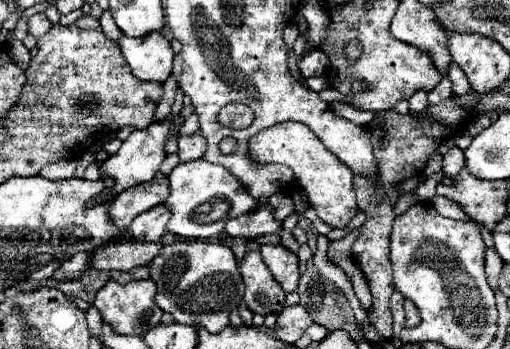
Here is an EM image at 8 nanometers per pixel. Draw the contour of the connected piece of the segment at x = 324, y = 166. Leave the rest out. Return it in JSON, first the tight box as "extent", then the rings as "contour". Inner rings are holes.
{"extent":[248,121,358,229],"contour":[[[286,121],[264,129],[248,141],[248,153],[256,163],[282,163],[290,167],[298,177],[302,189],[306,191],[306,197],[314,207],[318,219],[326,225],[344,229],[358,213],[352,171],[334,153],[330,153],[306,125]]]}

